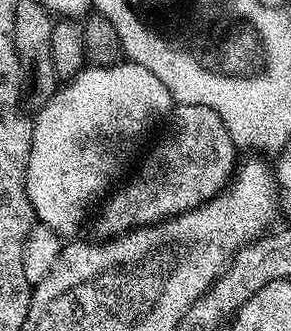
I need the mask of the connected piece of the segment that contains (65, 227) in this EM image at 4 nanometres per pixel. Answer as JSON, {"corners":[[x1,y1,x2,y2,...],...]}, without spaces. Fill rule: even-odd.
{"corners":[[122,61,110,67,86,66,85,70,80,71,75,78,68,80,64,85,58,86,56,93,39,108,33,119,31,153,27,161,27,197,33,206,36,222,47,225,47,229,55,229,55,233,59,236,76,236,73,234,84,225,85,218,89,215,89,210,91,210,93,206,96,208,98,204,106,198,107,192,118,182,116,179,124,173,125,166,129,163,129,158,137,151,137,142,156,125,157,119,163,118,165,114,166,118,166,116,170,114,173,106,174,101,171,97,171,93,167,89,167,85,163,85,163,81,159,81,159,77,155,77,155,73,151,73,148,69,143,69,143,65,135,65,128,61]]}

